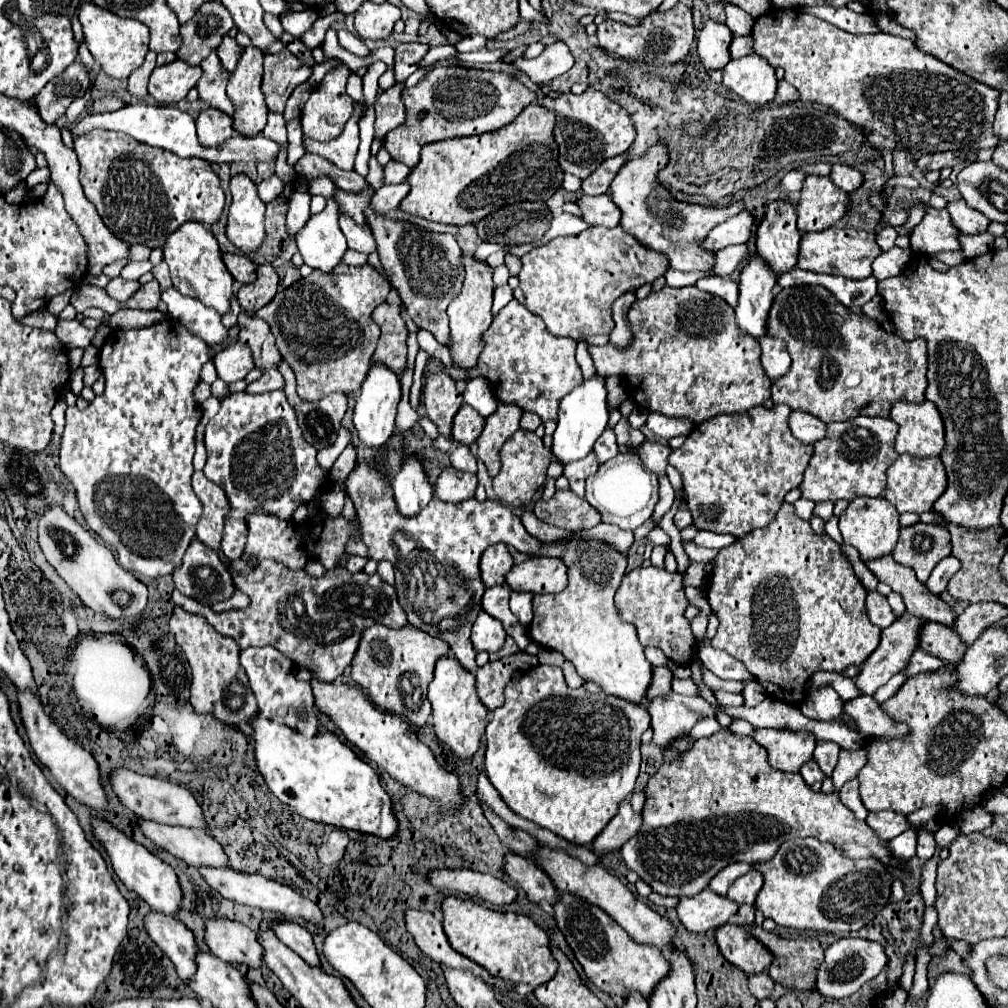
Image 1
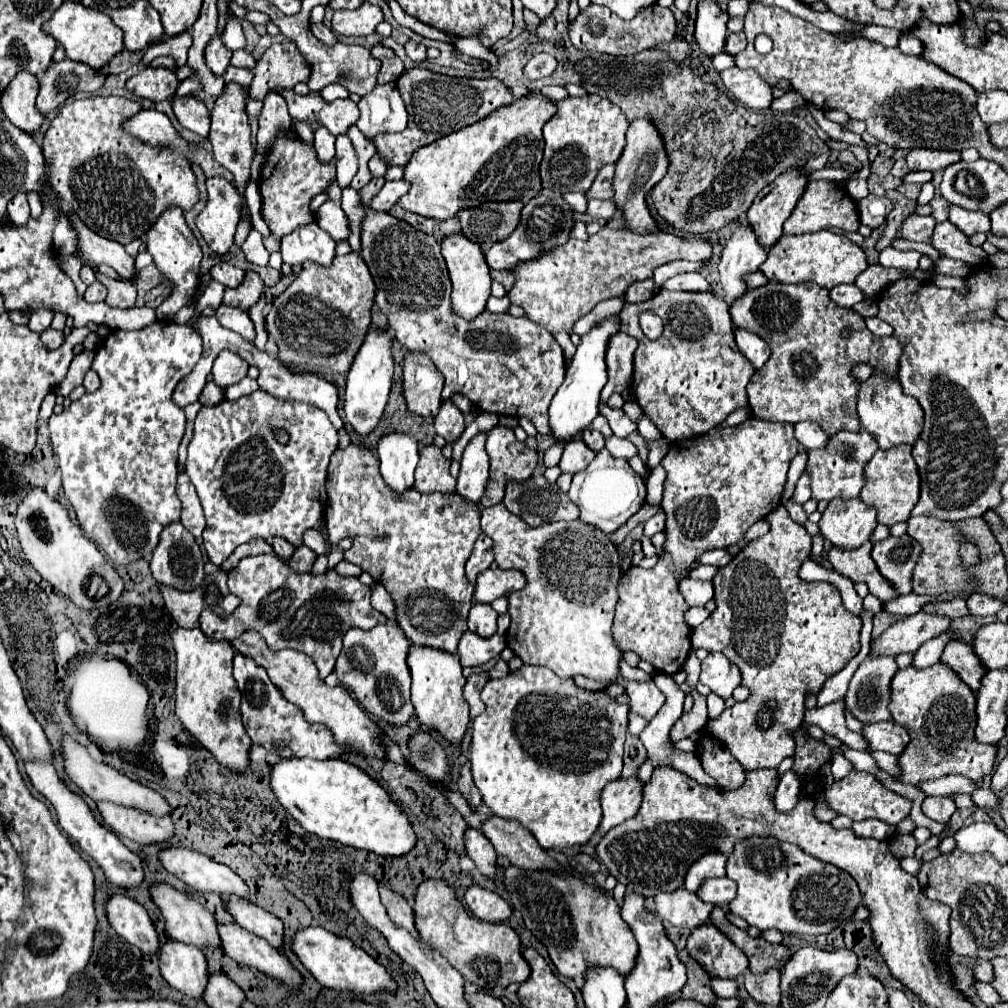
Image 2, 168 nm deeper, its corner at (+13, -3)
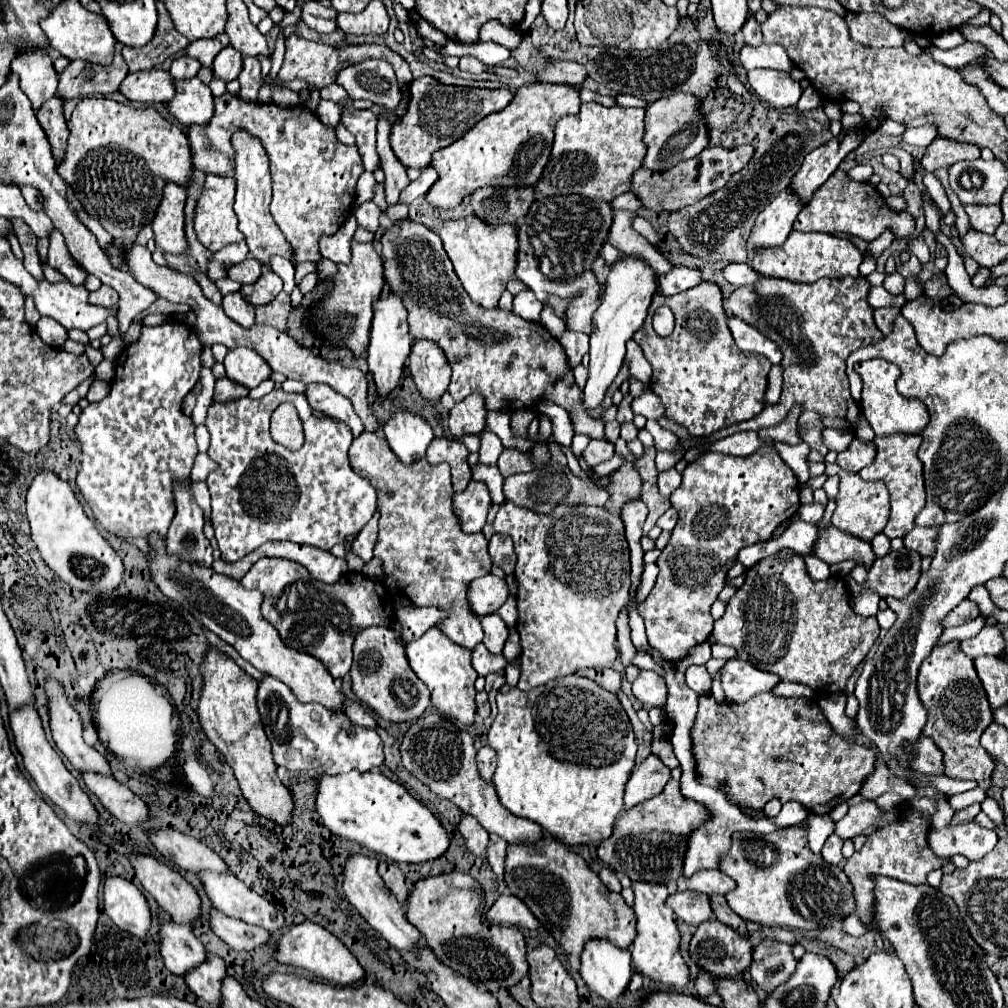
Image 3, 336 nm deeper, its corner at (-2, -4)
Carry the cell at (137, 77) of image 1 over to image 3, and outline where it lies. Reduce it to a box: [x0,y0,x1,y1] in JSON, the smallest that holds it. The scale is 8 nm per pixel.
[184,34,228,66]

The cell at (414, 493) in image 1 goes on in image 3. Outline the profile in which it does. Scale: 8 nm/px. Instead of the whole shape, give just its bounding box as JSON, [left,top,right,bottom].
[384,412,434,466]

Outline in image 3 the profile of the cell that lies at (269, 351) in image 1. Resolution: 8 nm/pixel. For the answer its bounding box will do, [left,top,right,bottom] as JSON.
[222,292,256,328]

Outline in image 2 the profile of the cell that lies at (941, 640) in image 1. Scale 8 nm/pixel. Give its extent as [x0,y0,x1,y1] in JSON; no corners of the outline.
[941,641,987,693]

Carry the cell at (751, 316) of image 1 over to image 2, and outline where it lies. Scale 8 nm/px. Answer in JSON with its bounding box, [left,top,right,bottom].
[719,221,767,303]

